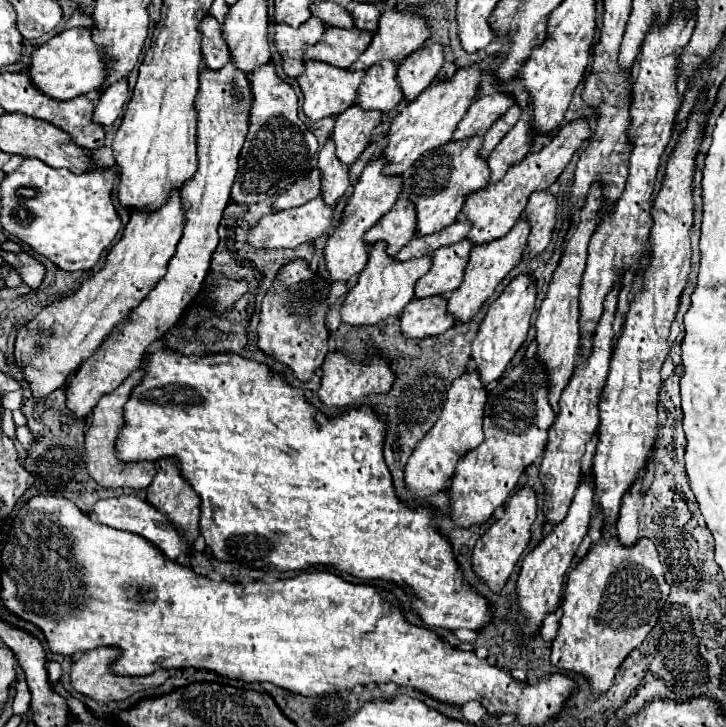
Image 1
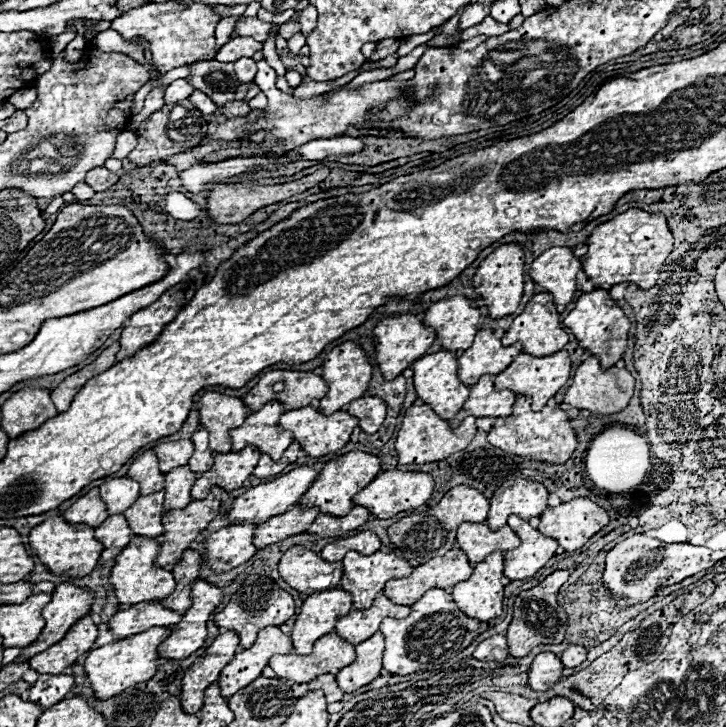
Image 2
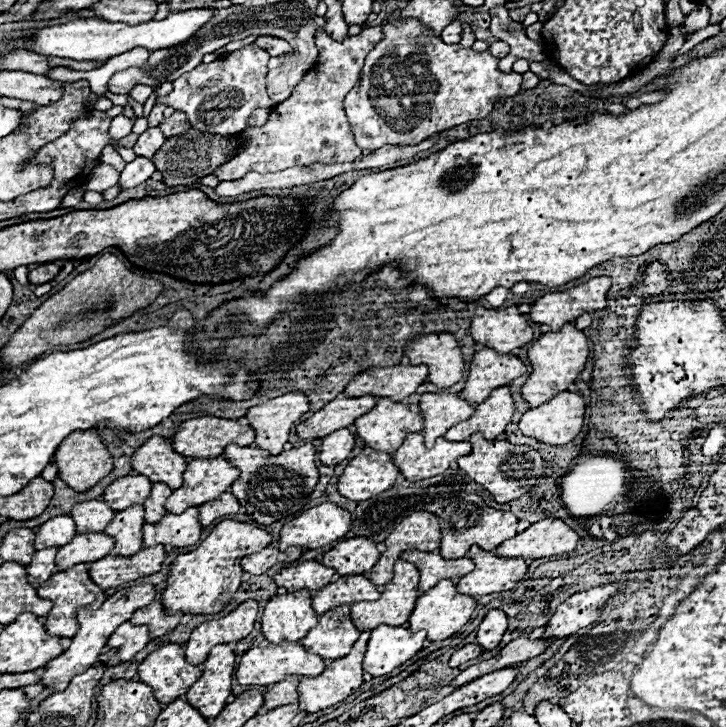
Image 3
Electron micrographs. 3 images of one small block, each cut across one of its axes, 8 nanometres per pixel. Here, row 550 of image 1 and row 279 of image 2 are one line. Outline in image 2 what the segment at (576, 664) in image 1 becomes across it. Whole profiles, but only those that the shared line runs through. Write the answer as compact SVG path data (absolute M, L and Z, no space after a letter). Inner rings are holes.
M628 210L600 226L588 238L586 260L582 256L582 270L594 286L600 284L622 284L632 282L642 290L648 290L656 284L662 266L672 252L674 238L668 230L666 218L662 214L648 214L642 210Z

